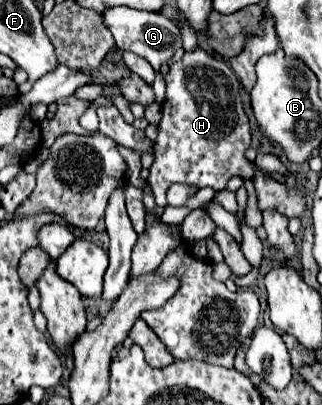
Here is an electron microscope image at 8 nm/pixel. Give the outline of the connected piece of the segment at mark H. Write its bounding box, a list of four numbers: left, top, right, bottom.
[147,48,255,206]

